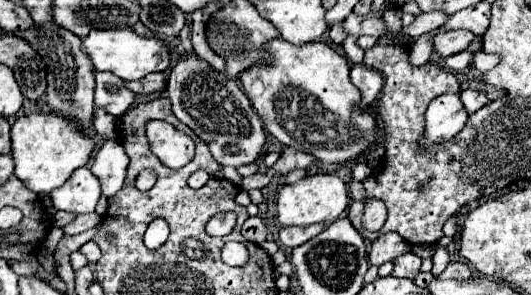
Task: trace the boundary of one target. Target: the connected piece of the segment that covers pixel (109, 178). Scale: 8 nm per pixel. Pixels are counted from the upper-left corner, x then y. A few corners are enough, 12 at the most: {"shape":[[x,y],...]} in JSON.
{"shape":[[105,141],[91,173],[107,199],[125,182],[129,157],[119,141]]}

